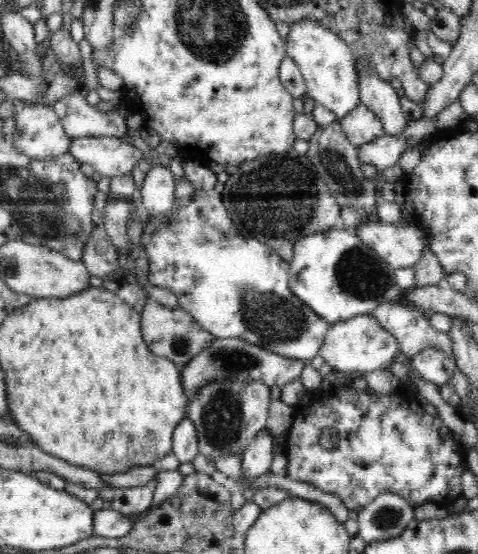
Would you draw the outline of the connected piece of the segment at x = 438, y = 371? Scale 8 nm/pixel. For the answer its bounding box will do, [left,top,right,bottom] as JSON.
[411,349,456,387]

